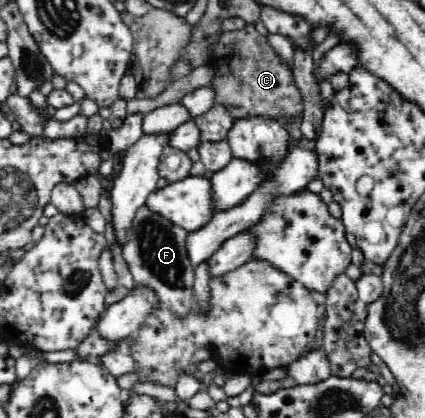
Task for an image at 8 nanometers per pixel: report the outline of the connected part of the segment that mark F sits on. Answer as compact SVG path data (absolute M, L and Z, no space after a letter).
M141 203L126 228L126 241L120 250L134 284L152 290L158 300L177 315L184 315L191 308L194 295L194 266L187 251L189 233L183 226L151 209L147 203Z

